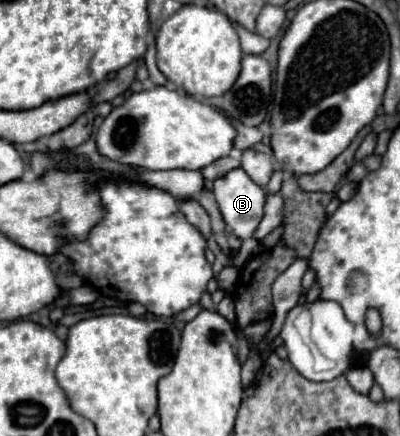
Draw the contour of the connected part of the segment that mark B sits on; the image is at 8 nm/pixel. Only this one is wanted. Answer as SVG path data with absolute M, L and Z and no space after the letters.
M241 167L229 171L225 177L217 179L215 183L215 199L217 199L217 205L219 205L219 211L227 223L227 227L237 235L241 237L242 245L237 252L237 255L231 258L231 265L241 269L253 256L261 252L260 243L253 237L253 231L257 229L261 217L263 217L263 205L265 205L265 191L263 187L255 185L247 173L243 173Z

